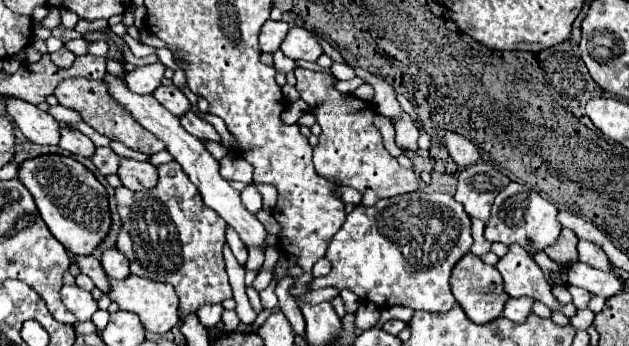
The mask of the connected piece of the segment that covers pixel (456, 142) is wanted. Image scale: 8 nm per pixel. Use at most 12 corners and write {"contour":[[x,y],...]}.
{"contour":[[446,132],[446,148],[464,170],[476,164],[478,148],[464,136]]}

